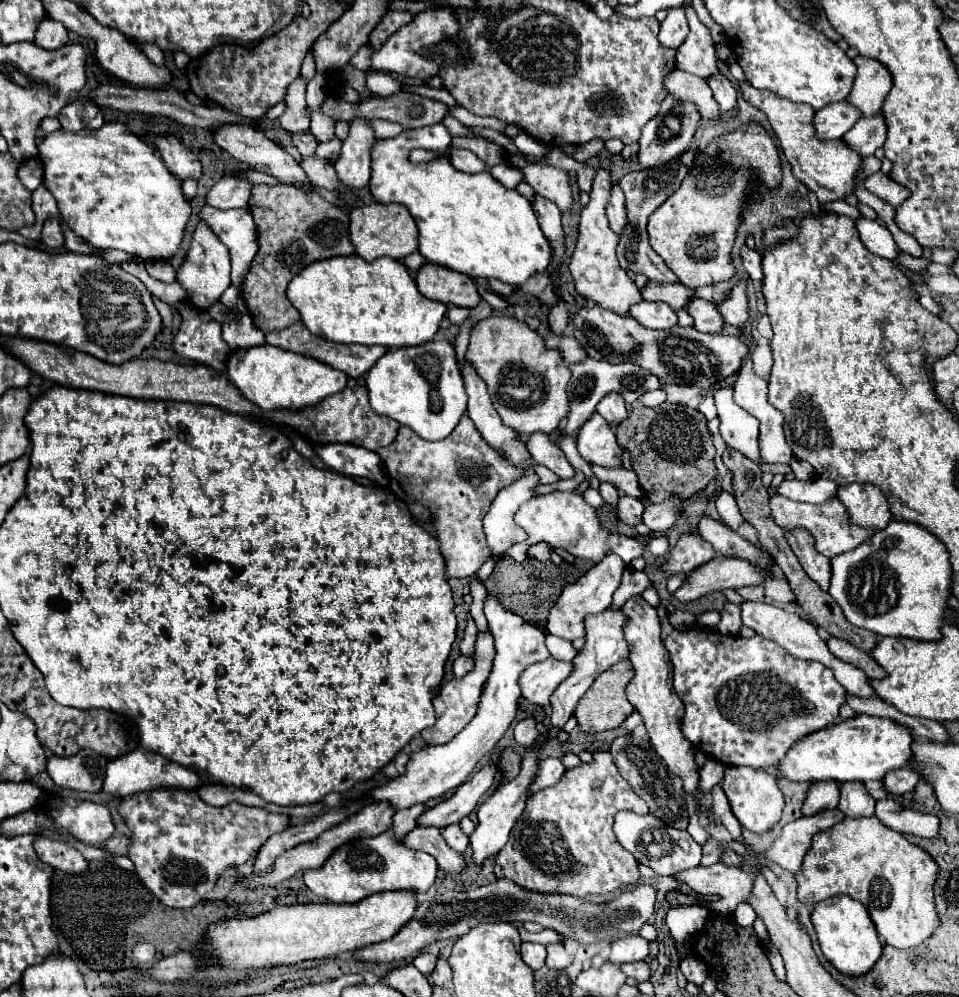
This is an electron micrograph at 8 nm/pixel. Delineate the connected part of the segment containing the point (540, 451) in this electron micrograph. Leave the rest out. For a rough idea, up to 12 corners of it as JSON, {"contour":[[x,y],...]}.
{"contour":[[530,434],[526,448],[536,464],[558,478],[574,478],[574,468],[548,434]]}

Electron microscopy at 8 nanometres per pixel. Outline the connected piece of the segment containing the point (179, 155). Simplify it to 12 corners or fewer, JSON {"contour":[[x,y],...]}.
{"contour":[[174,134],[156,136],[162,160],[176,176],[200,178],[202,164]]}

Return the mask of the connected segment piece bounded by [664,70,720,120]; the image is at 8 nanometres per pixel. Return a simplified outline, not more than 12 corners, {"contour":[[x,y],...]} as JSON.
{"contour":[[674,70],[664,78],[672,96],[694,102],[706,120],[720,114],[704,78]]}

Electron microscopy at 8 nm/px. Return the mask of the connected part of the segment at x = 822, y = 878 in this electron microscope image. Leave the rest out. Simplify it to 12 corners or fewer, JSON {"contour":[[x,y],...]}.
{"contour":[[876,816],[812,840],[798,900],[860,900],[884,944],[938,926],[936,862]]}

